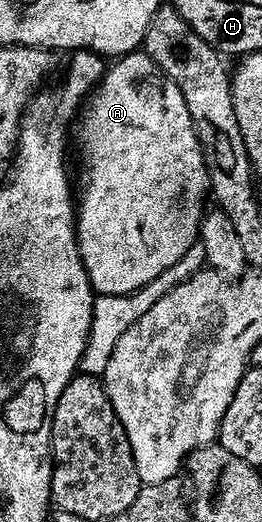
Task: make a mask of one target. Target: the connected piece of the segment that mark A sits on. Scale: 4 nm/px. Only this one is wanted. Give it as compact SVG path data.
M137 51L135 53L126 53L122 57L115 58L105 68L103 77L100 78L98 84L93 88L92 92L88 94L86 100L83 102L82 108L79 110L78 116L74 121L74 129L76 125L76 145L80 148L80 185L84 190L79 190L78 193L78 212L76 214L76 242L80 244L80 258L84 264L84 270L88 276L88 282L92 284L93 290L97 294L103 295L105 297L113 297L114 295L122 295L123 293L132 293L135 289L140 289L146 283L150 283L158 275L162 275L162 271L166 271L174 263L178 263L190 250L197 244L198 234L200 232L200 219L204 216L206 212L206 204L204 205L204 197L209 196L210 186L208 184L208 169L204 165L204 156L200 150L200 144L196 138L196 132L192 129L192 120L190 119L190 113L186 111L186 99L182 99L182 91L178 91L178 87L174 82L171 81L165 73L156 66L154 59L150 59L142 51Z

